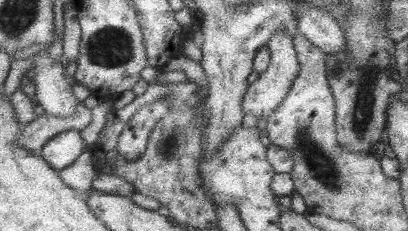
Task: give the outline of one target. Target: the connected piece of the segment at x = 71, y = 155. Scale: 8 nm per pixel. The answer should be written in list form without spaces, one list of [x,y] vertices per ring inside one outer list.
[[[63,131],[60,135],[53,137],[39,152],[55,170],[60,172],[72,165],[87,147],[86,141],[80,131]]]

